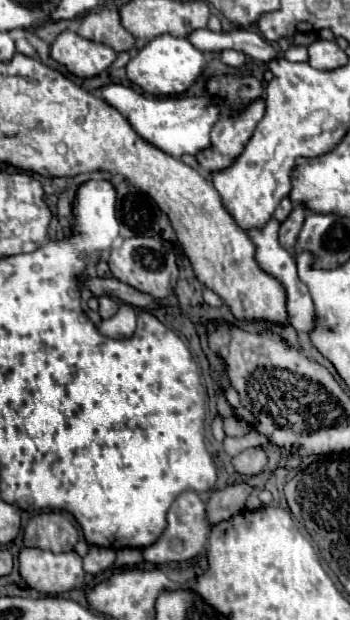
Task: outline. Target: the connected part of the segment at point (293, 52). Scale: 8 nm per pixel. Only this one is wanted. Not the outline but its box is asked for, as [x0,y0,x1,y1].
[285,45,307,63]

